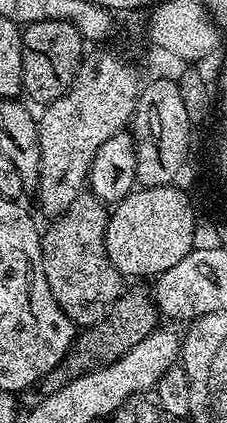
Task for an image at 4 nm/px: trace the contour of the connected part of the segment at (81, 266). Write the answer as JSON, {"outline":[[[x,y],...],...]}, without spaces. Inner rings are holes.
{"outline":[[[82,193],[71,201],[69,208],[52,220],[49,228],[44,228],[41,237],[41,260],[47,285],[63,313],[78,328],[87,328],[98,323],[111,309],[115,300],[123,292],[123,277],[113,268],[105,248],[105,230],[109,224],[110,208],[98,201],[92,193]]]}

